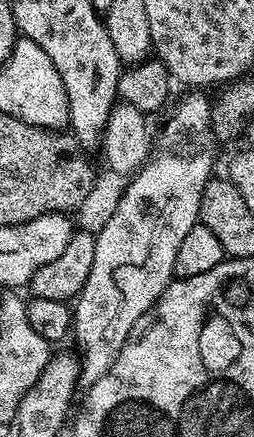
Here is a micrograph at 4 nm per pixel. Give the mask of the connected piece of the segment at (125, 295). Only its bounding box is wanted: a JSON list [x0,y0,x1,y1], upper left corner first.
[71,92,214,384]

